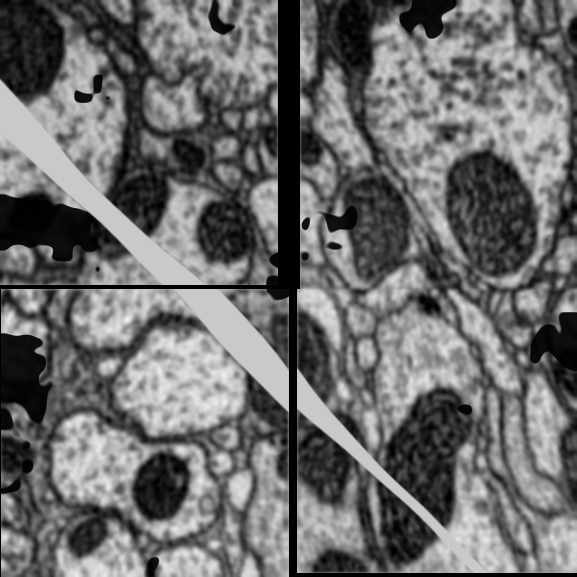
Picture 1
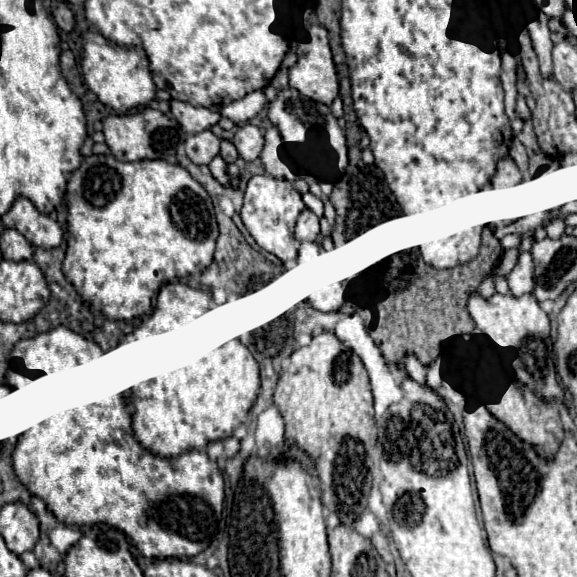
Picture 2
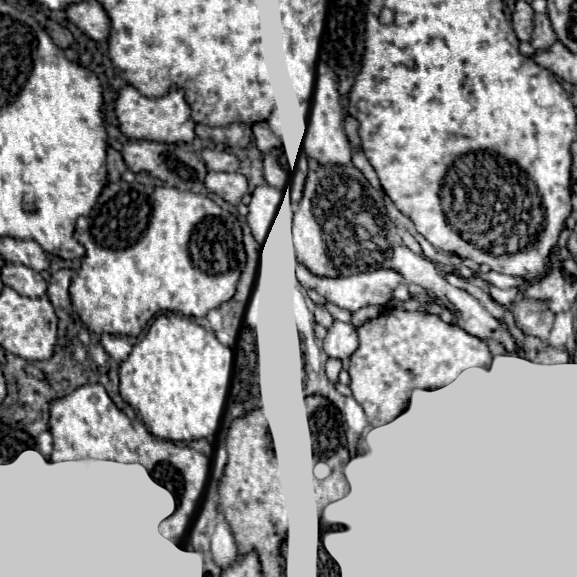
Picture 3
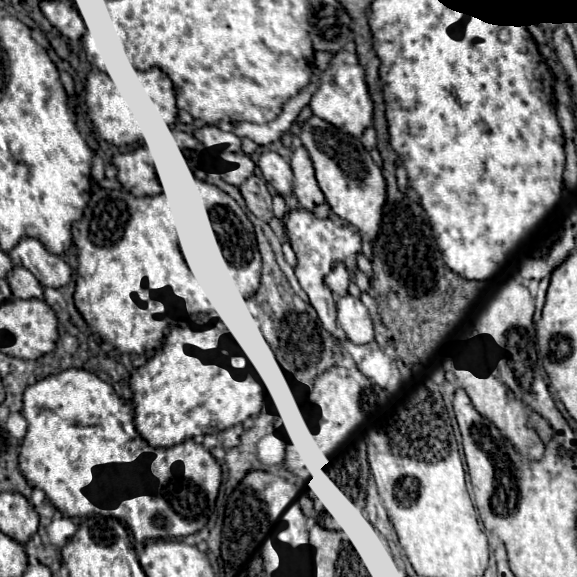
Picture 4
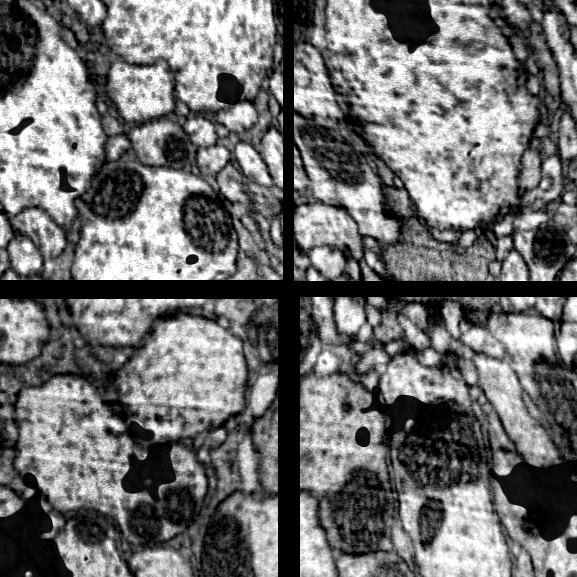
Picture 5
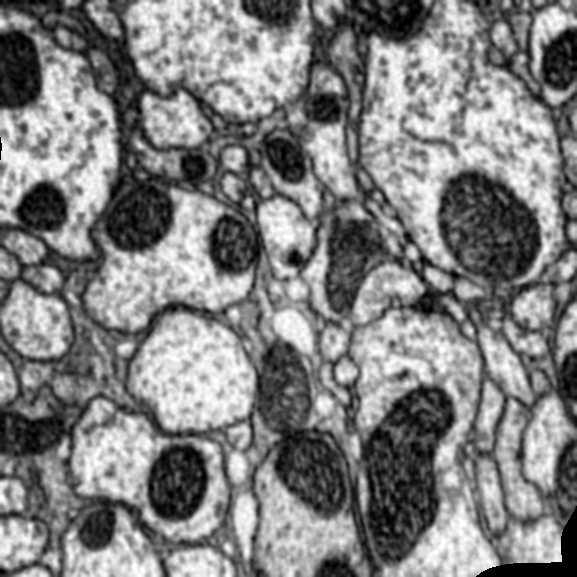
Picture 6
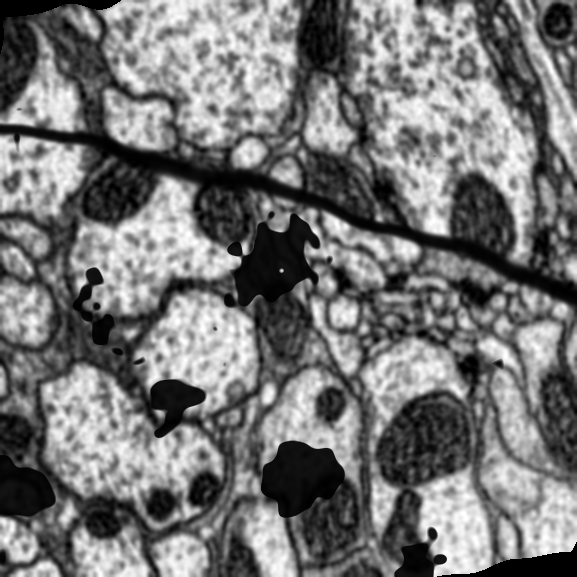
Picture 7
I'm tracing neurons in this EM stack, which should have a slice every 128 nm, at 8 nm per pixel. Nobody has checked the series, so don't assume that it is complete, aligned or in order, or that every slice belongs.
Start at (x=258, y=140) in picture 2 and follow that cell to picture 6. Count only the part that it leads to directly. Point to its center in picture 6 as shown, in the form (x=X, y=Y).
(x=288, y=238)

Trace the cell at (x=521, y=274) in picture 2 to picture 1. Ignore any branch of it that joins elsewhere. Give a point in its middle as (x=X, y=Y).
(x=508, y=324)

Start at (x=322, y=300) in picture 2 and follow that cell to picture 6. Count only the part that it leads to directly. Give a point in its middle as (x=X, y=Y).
(x=347, y=372)

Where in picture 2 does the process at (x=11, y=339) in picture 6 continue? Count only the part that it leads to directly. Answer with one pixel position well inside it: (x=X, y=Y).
(x=16, y=292)

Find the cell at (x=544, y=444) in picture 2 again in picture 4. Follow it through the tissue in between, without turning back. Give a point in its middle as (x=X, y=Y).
(x=490, y=397)

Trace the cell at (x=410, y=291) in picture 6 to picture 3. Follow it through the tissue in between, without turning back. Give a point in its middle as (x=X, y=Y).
(x=352, y=294)

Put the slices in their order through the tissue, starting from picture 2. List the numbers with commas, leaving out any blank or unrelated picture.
2, 4, 5, 7, 3, 1, 6

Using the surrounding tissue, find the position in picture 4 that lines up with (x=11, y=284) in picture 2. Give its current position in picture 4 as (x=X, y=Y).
(x=19, y=318)

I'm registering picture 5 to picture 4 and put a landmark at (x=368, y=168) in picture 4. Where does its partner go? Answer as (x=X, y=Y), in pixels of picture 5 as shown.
(x=342, y=146)

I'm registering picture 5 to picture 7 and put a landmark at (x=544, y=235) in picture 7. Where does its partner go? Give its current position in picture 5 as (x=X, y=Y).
(x=532, y=191)

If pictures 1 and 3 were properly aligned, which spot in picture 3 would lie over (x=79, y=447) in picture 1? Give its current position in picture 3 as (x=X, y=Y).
(x=89, y=436)

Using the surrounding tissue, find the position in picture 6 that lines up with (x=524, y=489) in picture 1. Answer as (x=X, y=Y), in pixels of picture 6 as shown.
(x=507, y=486)

